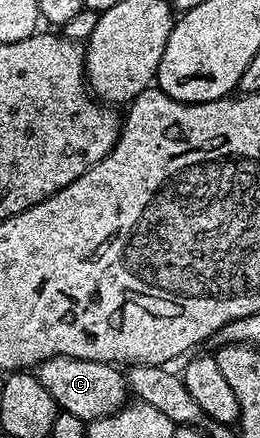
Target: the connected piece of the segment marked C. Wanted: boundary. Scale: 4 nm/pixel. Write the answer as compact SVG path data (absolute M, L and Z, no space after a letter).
M52 357L38 364L36 374L40 385L44 385L48 393L52 393L61 410L87 421L108 417L125 407L128 402L126 376L113 363Z

